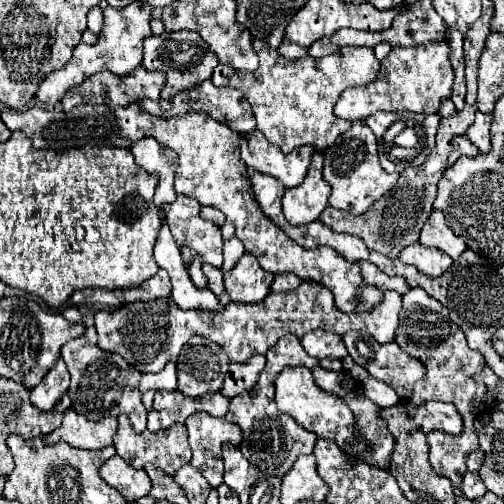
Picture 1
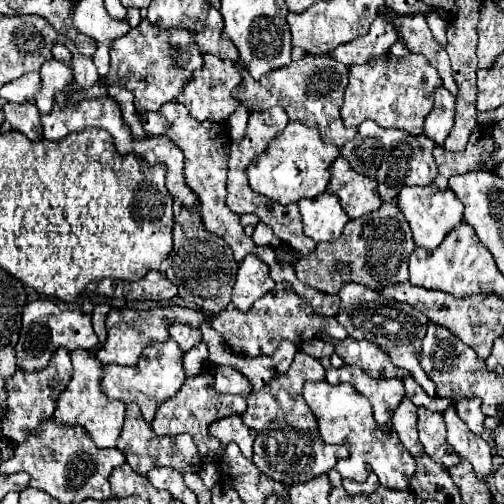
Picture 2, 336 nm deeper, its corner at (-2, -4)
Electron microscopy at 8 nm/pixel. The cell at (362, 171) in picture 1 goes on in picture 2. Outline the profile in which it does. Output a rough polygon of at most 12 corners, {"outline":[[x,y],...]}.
{"outline":[[337,156],[329,186],[353,220],[377,210],[383,200],[377,180]]}

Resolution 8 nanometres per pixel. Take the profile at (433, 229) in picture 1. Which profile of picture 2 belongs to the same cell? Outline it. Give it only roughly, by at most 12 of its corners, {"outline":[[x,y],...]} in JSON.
{"outline":[[403,186],[415,246],[435,250],[463,222],[451,190]]}

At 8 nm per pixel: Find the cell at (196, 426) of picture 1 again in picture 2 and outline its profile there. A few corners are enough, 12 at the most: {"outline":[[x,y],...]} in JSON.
{"outline":[[239,414],[221,418],[209,426],[225,448],[237,442],[243,456],[253,456],[253,428]]}

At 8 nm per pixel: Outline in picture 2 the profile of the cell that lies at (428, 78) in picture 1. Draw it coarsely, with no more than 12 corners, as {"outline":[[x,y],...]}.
{"outline":[[423,54],[349,70],[345,126],[423,132],[439,74]]}

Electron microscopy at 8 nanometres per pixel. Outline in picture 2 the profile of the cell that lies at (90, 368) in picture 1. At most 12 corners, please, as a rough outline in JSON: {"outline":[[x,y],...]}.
{"outline":[[151,344],[135,366],[105,364],[101,392],[139,404],[147,424],[185,382],[179,346]]}

